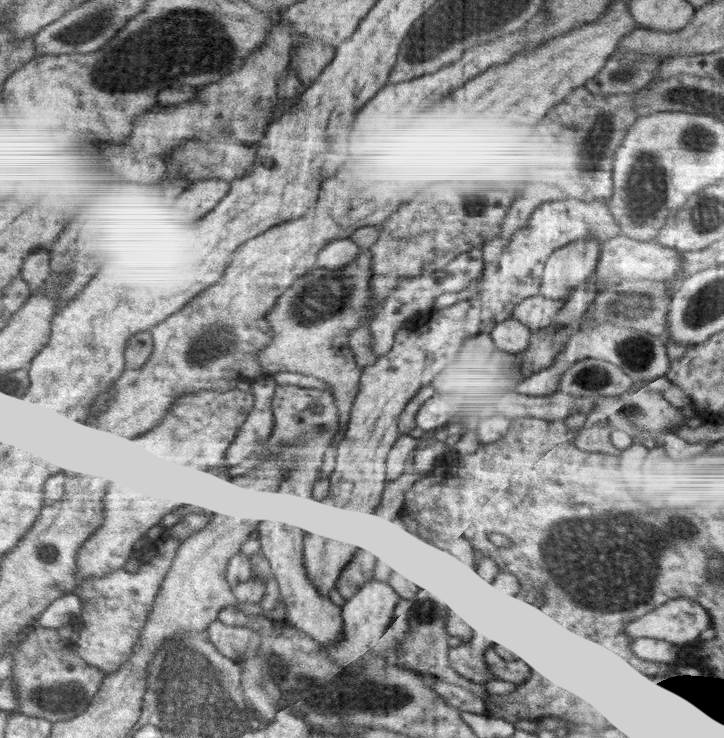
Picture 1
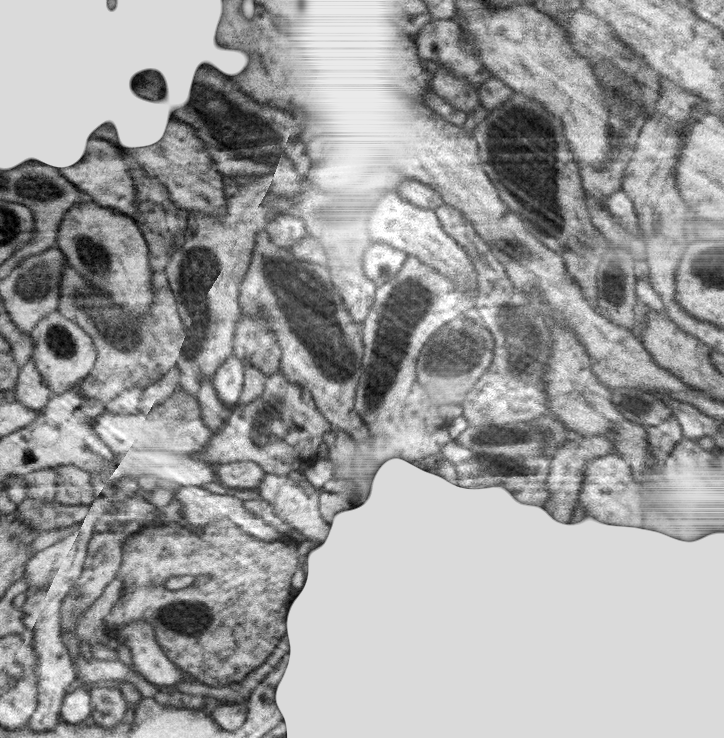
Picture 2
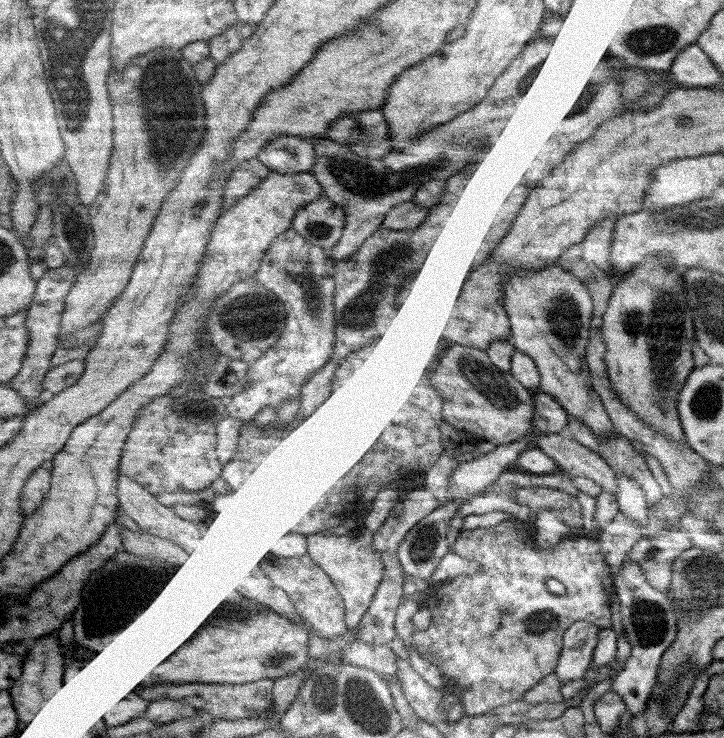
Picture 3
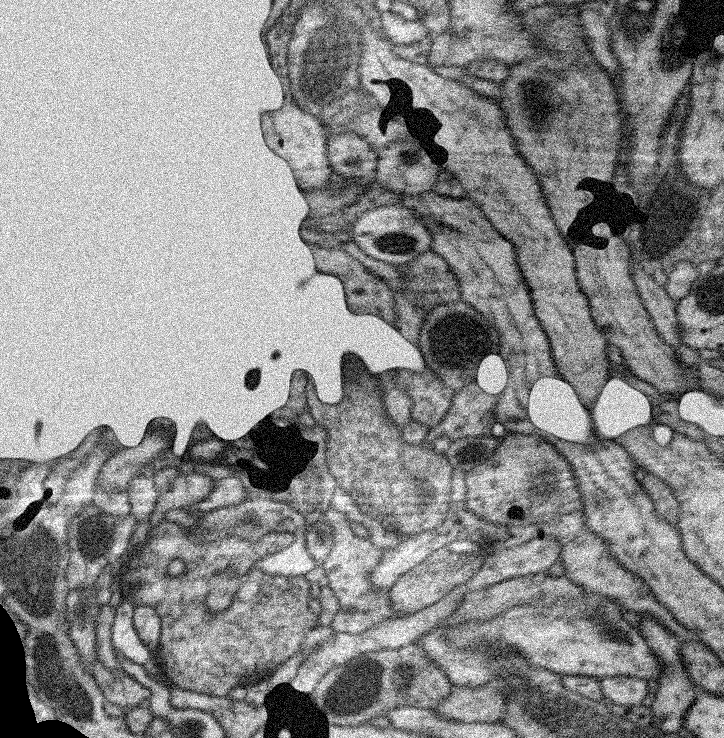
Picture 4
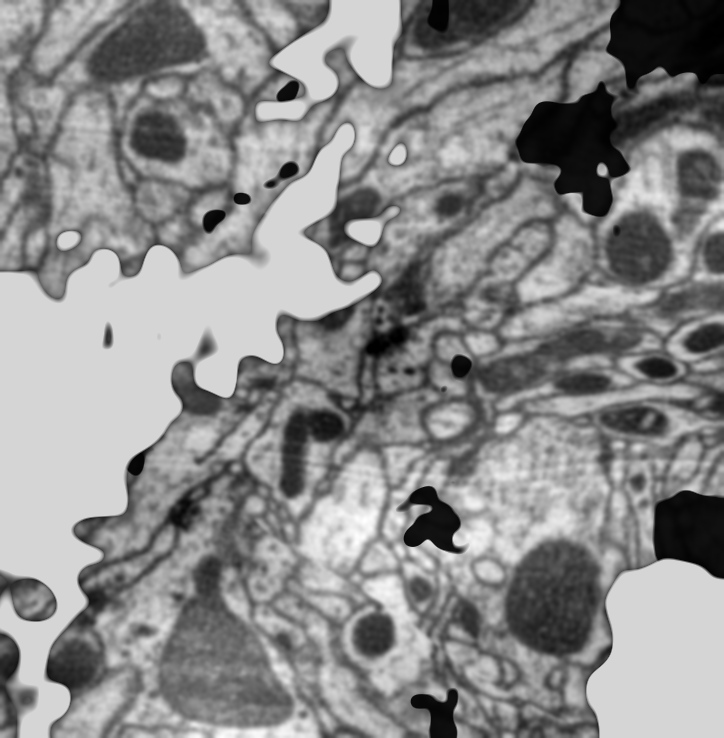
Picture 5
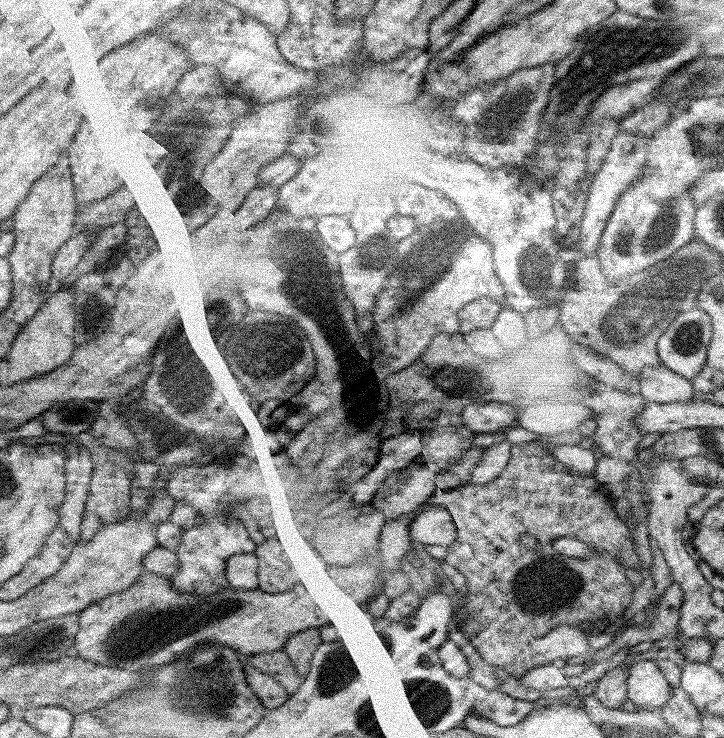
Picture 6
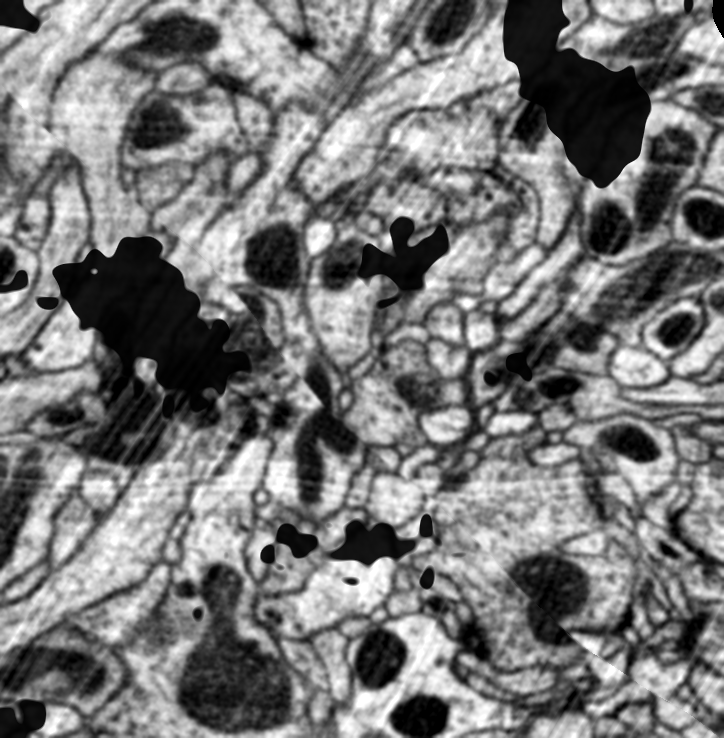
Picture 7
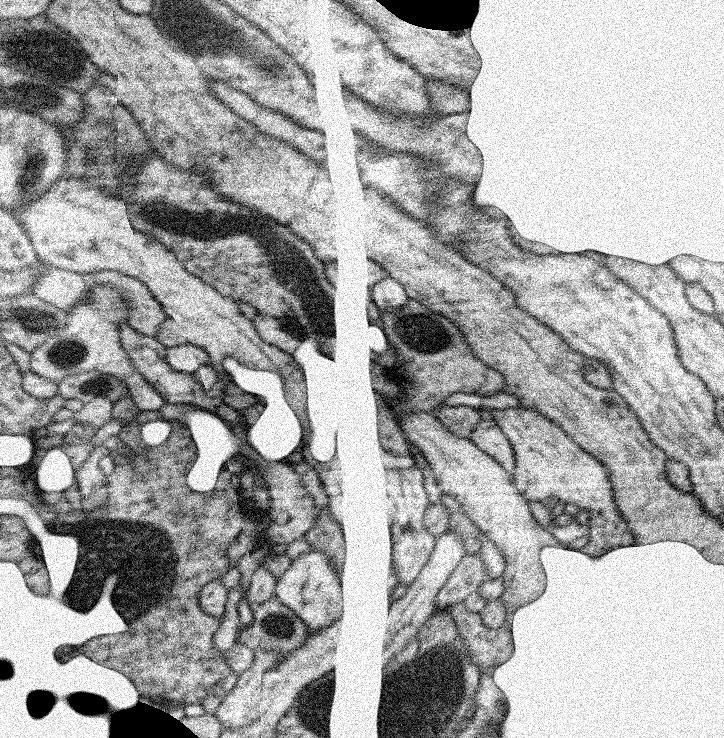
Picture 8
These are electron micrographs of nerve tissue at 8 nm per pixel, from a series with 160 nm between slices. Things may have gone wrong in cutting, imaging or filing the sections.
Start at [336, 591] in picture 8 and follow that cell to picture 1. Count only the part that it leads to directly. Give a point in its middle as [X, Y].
[367, 618]

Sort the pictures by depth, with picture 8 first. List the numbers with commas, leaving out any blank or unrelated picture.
8, 1, 5, 7, 6, 2, 3, 4

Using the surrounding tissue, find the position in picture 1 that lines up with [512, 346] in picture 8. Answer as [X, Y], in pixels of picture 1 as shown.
[217, 324]

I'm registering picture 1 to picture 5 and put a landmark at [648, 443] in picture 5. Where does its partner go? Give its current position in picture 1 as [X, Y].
[656, 456]

